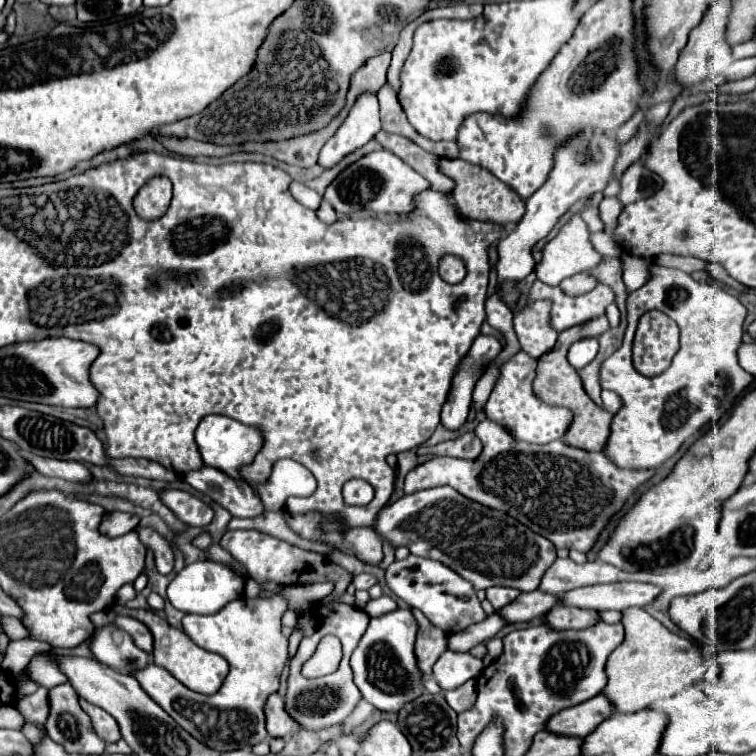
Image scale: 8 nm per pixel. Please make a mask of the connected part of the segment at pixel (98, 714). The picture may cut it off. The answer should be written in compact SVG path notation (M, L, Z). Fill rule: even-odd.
M79 697L79 705L81 705L81 709L91 717L93 729L95 729L95 733L99 735L99 739L103 739L105 743L113 743L113 741L119 741L119 739L121 739L119 725L117 725L117 721L115 721L107 711L103 711L103 709L97 707L97 705L91 705L91 703L85 701L83 697Z

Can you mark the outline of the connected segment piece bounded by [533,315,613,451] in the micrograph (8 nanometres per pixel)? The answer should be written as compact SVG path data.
M601 315L601 317L589 319L589 321L581 323L581 325L573 325L569 329L561 331L559 337L557 337L557 345L549 353L545 353L545 357L539 359L537 377L535 377L535 383L533 383L535 395L541 401L545 401L547 405L559 405L559 407L567 407L567 409L573 411L573 415L575 415L573 425L569 427L569 433L565 433L563 439L565 439L565 443L569 443L573 447L579 447L579 449L585 449L585 451L601 451L601 449L605 449L605 443L607 443L609 431L611 431L613 415L609 411L597 407L587 397L587 393L583 391L583 385L581 385L581 379L579 379L577 371L567 361L567 351L569 351L571 343L575 343L579 339L585 339L585 337L599 337L607 329L609 329L607 317Z

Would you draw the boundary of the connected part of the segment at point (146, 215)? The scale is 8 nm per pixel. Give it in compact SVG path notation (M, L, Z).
M155 177L143 185L133 200L133 206L141 219L159 219L171 201L171 181L167 177Z

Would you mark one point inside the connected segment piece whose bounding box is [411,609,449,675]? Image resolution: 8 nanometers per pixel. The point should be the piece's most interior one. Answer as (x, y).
(431, 642)

